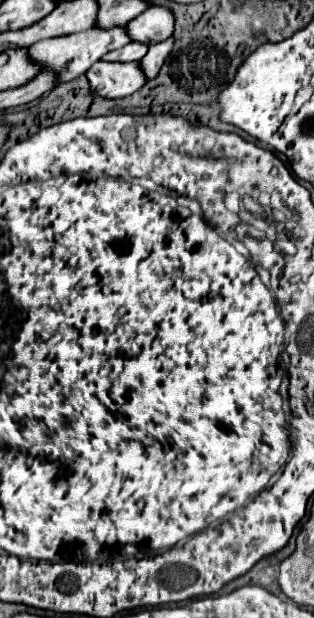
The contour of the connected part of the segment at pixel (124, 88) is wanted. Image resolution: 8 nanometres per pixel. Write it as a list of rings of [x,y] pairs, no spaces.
[[[101,60],[89,68],[87,80],[95,96],[109,100],[125,98],[145,84],[139,64],[111,64]]]

